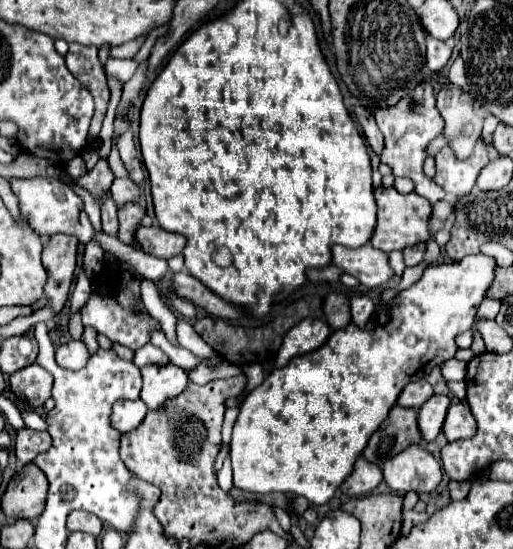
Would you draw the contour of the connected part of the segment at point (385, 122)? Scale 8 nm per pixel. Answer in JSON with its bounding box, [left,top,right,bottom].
[375,82,445,206]

